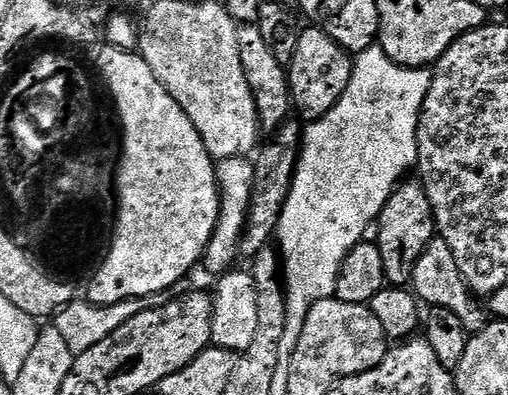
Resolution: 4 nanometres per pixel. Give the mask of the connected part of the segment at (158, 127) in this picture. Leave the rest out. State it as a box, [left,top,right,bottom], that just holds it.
[84,46,220,305]

